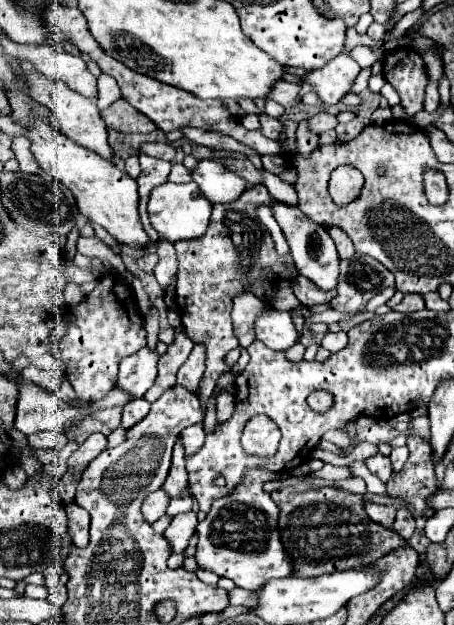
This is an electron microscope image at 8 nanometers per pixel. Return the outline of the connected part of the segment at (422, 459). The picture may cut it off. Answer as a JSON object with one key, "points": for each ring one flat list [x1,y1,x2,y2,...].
{"points":[[409,437,407,447,409,447,409,461,403,465,401,471,393,473,391,479,387,481,389,495,404,501,411,509,415,509,415,511,425,511,427,509,427,497,437,490,435,467,431,463,431,449,429,449,427,441,423,443,423,441,417,441,413,437]]}

